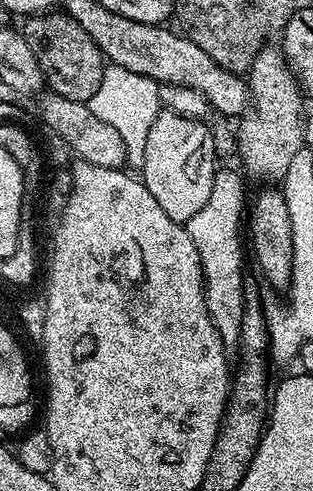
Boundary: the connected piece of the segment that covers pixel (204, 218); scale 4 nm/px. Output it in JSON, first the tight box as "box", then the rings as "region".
{"box":[187,166,247,346],"region":[[[225,166],[218,167],[211,182],[211,195],[207,197],[207,206],[187,221],[195,250],[199,250],[201,275],[205,306],[215,330],[221,335],[226,346],[236,345],[241,329],[241,315],[245,313],[245,288],[241,284],[241,267],[247,264],[247,256],[241,253],[243,248],[243,204],[241,208],[241,180]]]}

